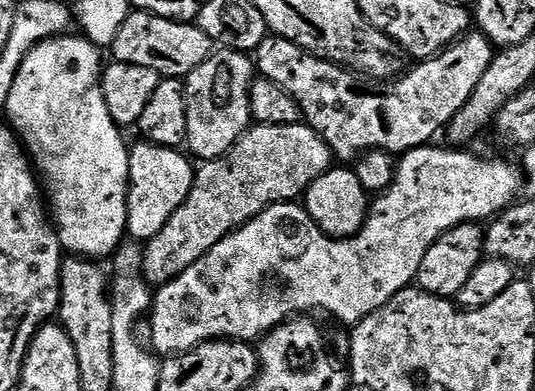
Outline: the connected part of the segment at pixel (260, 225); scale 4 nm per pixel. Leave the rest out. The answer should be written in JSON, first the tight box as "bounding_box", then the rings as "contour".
{"bounding_box":[147,147,519,355],"contour":[[[422,147],[419,149],[409,149],[405,158],[397,161],[397,174],[393,176],[393,186],[386,189],[370,204],[369,215],[365,218],[365,225],[353,237],[338,239],[328,237],[323,230],[309,217],[309,212],[297,203],[286,203],[283,205],[270,205],[264,209],[257,217],[227,234],[215,247],[208,249],[203,256],[191,267],[187,267],[178,277],[172,277],[170,281],[164,282],[161,289],[156,291],[152,298],[152,308],[147,313],[149,319],[149,337],[153,340],[155,348],[161,355],[176,355],[185,353],[188,349],[203,344],[205,341],[214,339],[236,339],[246,343],[252,342],[252,337],[260,338],[268,334],[270,330],[276,329],[279,325],[284,325],[294,315],[305,315],[308,309],[326,309],[333,317],[338,317],[341,321],[356,323],[362,321],[367,314],[380,309],[387,304],[396,293],[410,288],[414,284],[419,267],[423,263],[423,255],[441,238],[446,229],[454,229],[457,225],[466,223],[481,223],[486,219],[493,219],[502,211],[509,208],[514,200],[513,195],[519,191],[519,173],[512,169],[505,161],[480,161],[477,157],[472,157],[469,151],[458,151],[453,147],[445,149],[433,149],[434,147]]]}

